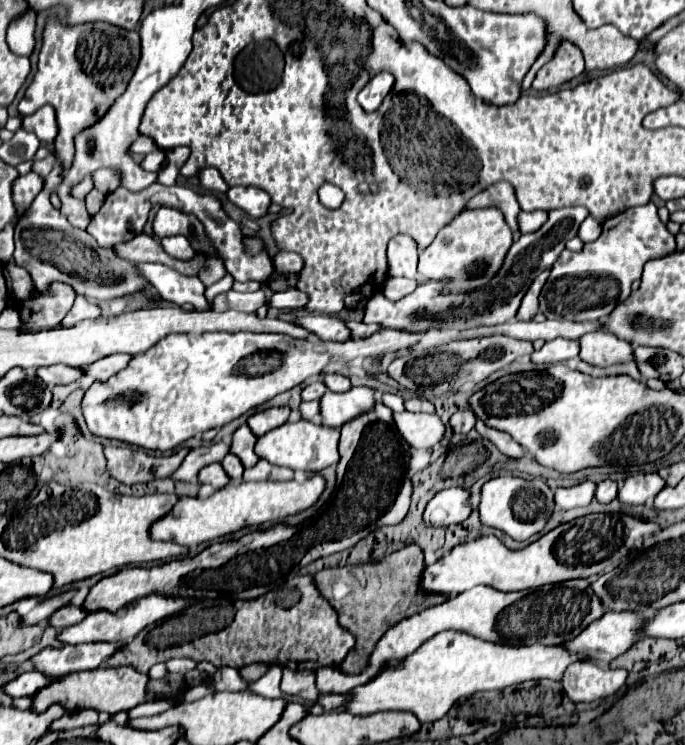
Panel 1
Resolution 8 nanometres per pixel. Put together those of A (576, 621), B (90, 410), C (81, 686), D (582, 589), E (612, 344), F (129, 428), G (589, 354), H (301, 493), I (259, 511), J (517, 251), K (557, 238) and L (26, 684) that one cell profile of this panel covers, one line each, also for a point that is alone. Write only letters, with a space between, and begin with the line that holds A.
A D
B F
C
E G
H I
J K
L

